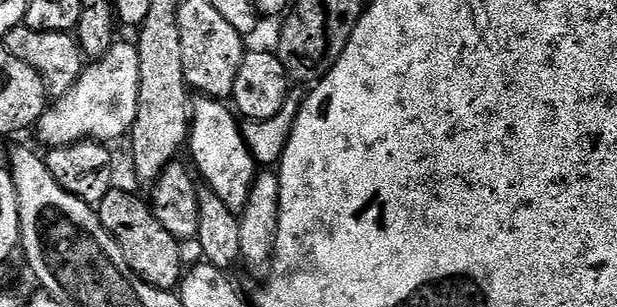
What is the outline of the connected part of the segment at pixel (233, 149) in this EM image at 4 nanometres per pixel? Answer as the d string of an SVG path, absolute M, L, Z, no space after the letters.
M196 95L191 102L192 122L189 126L189 152L198 175L229 209L242 213L257 175L255 157L244 140L242 127L234 111L224 102L210 96Z

